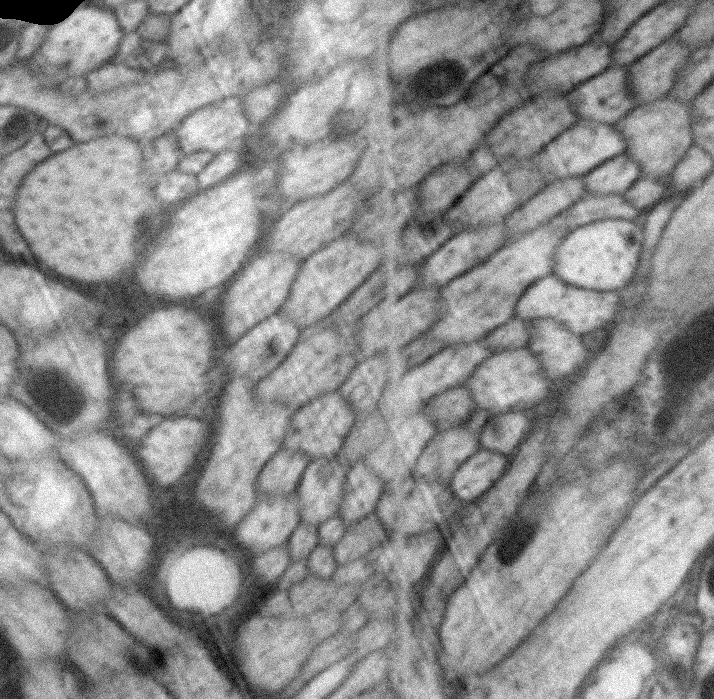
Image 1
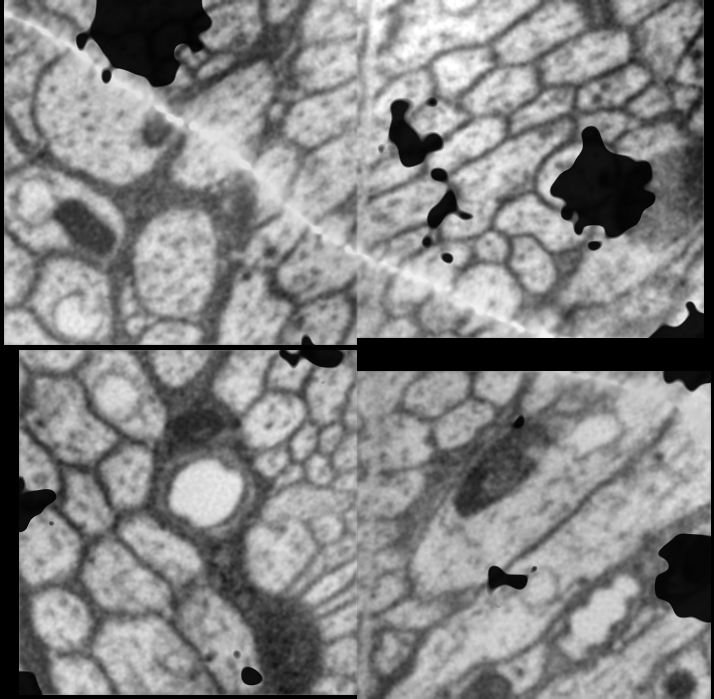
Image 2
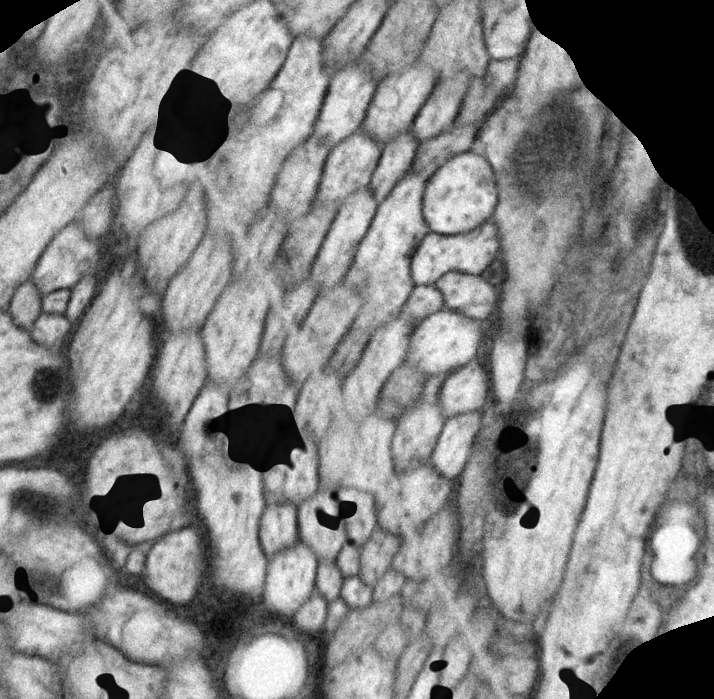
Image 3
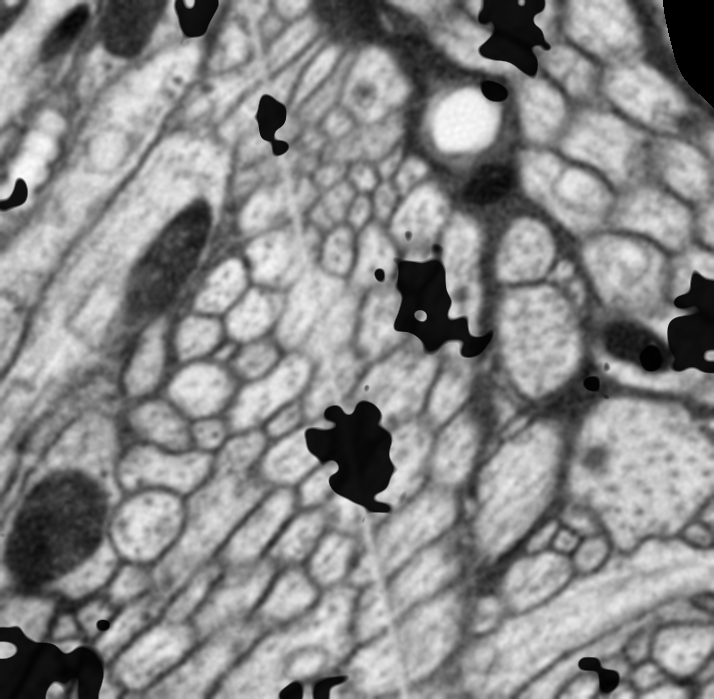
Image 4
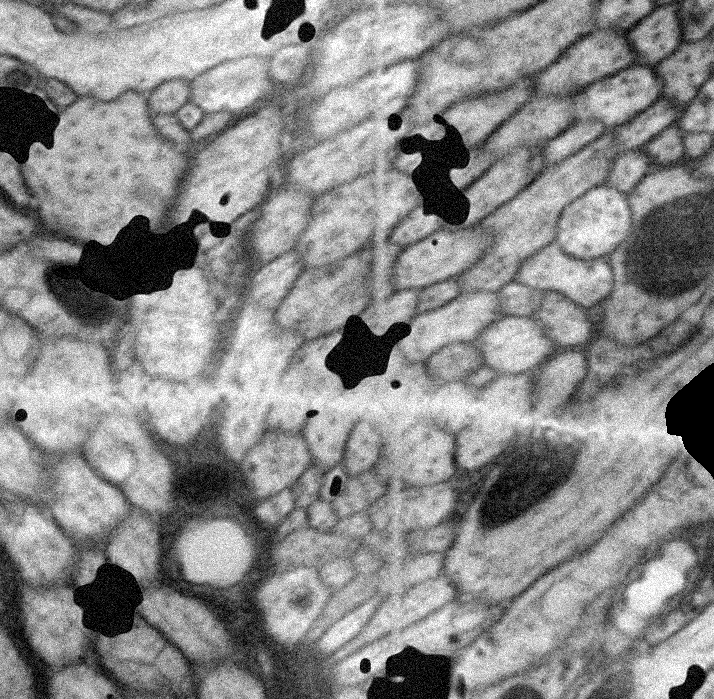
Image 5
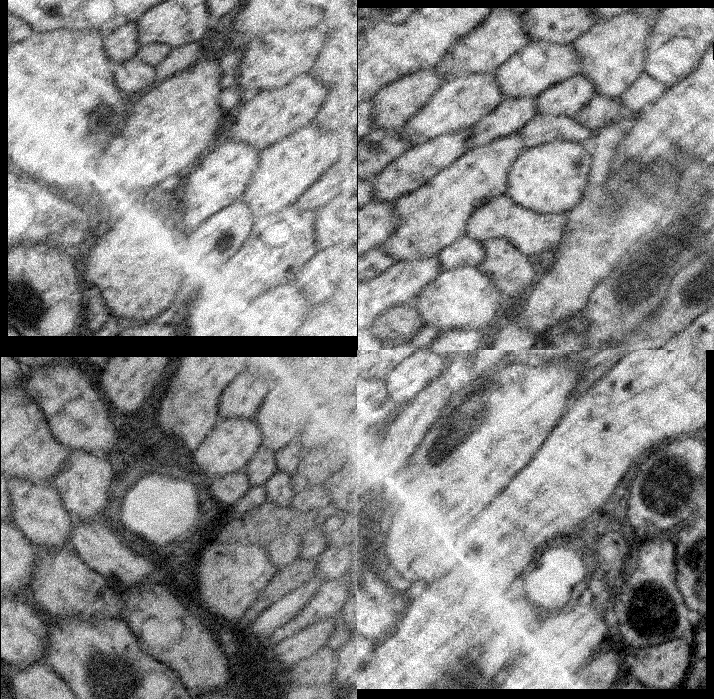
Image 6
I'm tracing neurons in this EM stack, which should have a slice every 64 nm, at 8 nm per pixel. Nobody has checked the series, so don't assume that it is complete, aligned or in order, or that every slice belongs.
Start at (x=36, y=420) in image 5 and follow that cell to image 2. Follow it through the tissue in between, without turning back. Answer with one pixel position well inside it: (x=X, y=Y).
(x=17, y=336)

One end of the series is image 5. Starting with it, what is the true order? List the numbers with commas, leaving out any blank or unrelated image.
5, 4, 2, 3, 6, 1

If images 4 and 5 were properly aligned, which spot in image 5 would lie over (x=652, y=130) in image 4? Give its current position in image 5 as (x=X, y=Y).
(x=29, y=499)

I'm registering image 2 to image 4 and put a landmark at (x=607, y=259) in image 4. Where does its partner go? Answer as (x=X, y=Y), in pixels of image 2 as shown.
(x=92, y=322)

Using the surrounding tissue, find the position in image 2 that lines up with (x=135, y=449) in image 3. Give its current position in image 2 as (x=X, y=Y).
(x=194, y=231)

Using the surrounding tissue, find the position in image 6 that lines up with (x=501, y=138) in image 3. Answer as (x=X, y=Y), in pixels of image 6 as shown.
(x=614, y=146)

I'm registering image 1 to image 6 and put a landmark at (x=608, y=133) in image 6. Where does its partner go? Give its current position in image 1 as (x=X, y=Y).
(x=659, y=209)

